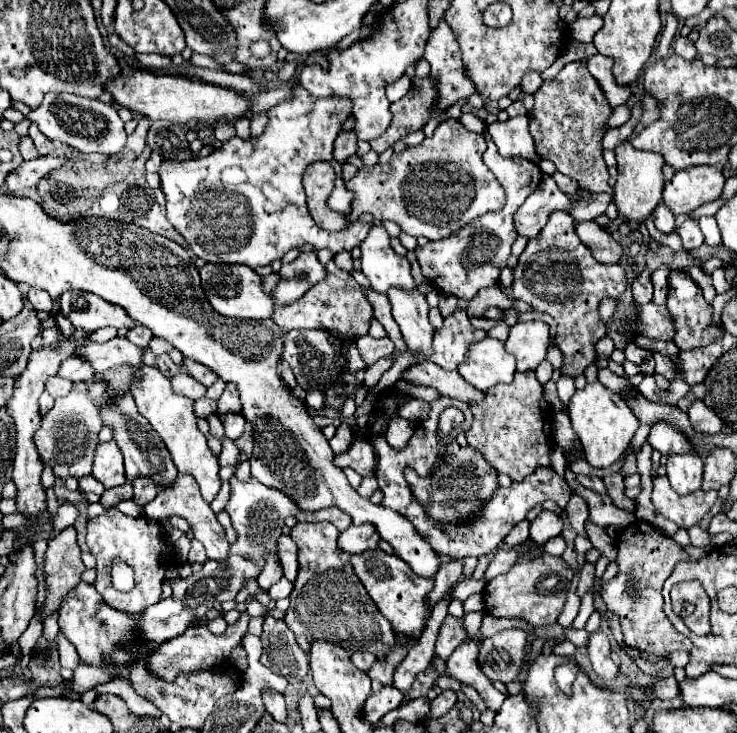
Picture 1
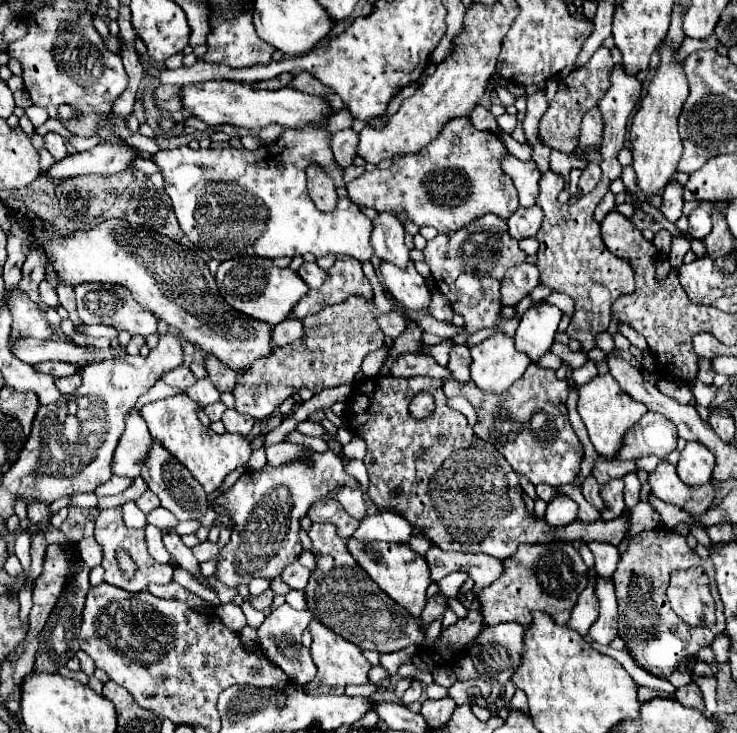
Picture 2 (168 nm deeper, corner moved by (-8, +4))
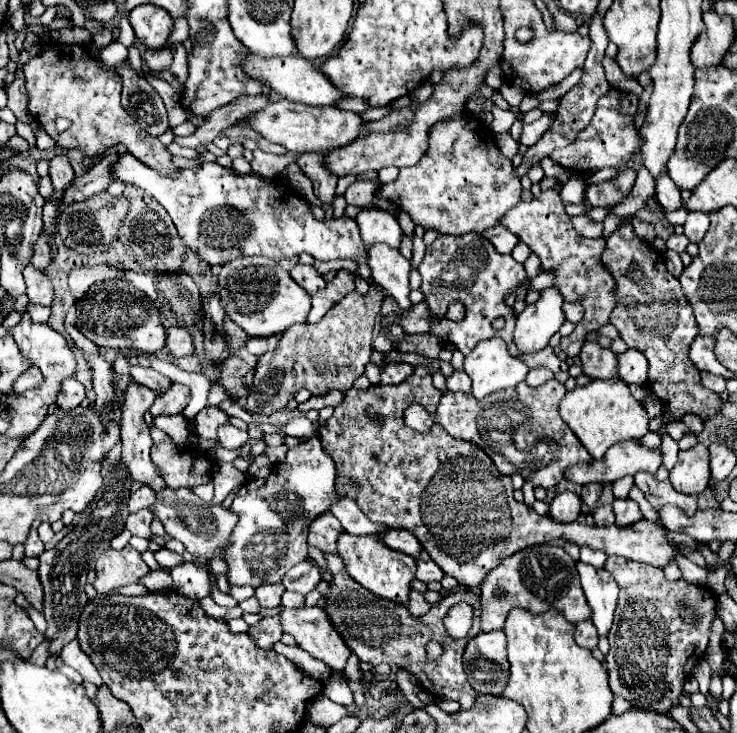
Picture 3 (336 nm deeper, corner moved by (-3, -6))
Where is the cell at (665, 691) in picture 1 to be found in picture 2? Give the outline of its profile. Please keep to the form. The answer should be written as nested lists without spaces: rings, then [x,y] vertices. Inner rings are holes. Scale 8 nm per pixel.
[[[695,683],[679,687],[673,697],[677,701],[681,701],[681,705],[689,705],[689,707],[695,707],[695,709],[703,711],[703,697],[701,697],[701,691],[699,691],[699,687]]]

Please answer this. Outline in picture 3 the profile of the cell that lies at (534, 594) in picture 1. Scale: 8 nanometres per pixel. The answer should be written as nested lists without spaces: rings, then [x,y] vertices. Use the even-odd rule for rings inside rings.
[[[534,545],[526,547],[506,559],[484,579],[480,585],[482,597],[482,631],[496,631],[504,627],[504,619],[510,609],[524,607],[532,613],[544,613],[556,607],[570,623],[590,619],[592,611],[586,603],[584,591],[580,587],[580,577],[576,575],[576,561],[558,545]]]

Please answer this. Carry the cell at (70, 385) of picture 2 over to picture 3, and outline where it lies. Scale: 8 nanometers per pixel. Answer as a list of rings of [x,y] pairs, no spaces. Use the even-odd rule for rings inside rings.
[[[66,379],[64,381],[64,387],[60,389],[60,395],[58,395],[58,407],[62,411],[70,411],[74,407],[78,407],[86,397],[86,389],[82,383],[78,383],[76,379]]]

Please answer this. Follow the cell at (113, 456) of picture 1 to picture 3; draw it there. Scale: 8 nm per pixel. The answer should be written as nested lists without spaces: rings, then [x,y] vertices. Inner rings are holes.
[[[128,383],[126,387],[126,403],[122,407],[122,461],[124,465],[128,467],[130,475],[134,481],[142,481],[142,483],[148,483],[154,491],[160,491],[166,487],[166,483],[158,477],[156,473],[156,467],[150,459],[150,449],[152,449],[152,437],[150,437],[150,429],[144,425],[144,413],[152,407],[156,399],[156,393],[150,391],[148,387],[144,385],[138,385],[138,383]]]

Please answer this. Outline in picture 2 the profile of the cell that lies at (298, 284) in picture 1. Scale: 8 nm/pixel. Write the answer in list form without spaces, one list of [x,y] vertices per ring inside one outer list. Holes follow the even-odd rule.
[[[305,261],[301,267],[299,267],[299,277],[307,283],[307,287],[309,289],[319,289],[321,285],[323,285],[323,281],[325,281],[325,277],[327,277],[327,273],[315,263],[315,261]]]

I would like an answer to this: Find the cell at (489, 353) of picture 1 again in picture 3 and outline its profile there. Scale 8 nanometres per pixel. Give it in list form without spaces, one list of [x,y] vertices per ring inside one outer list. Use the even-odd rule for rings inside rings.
[[[500,337],[480,341],[464,359],[464,371],[472,379],[472,395],[484,399],[486,395],[516,387],[528,375],[528,367],[520,357],[508,353]]]

